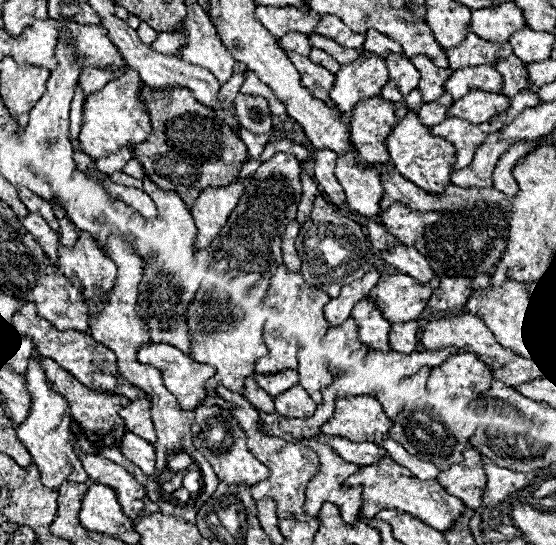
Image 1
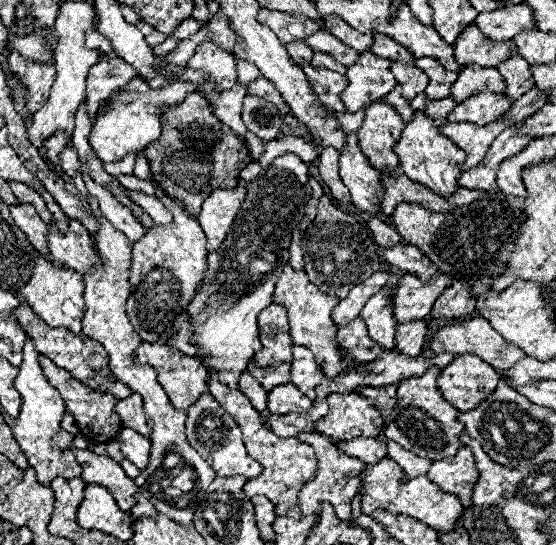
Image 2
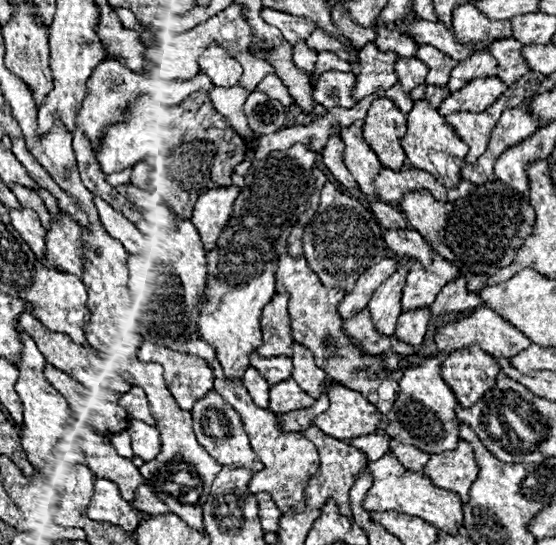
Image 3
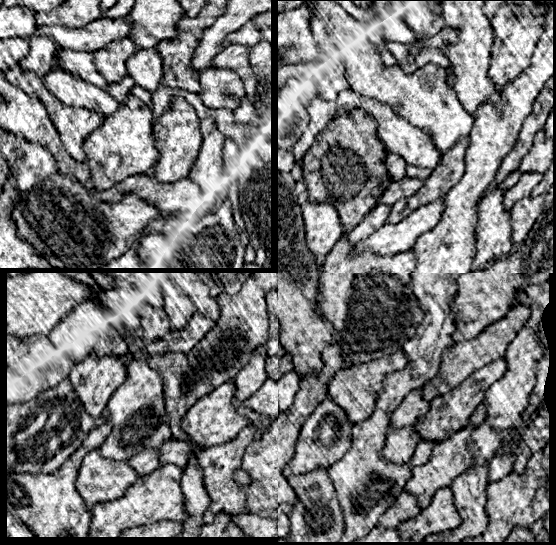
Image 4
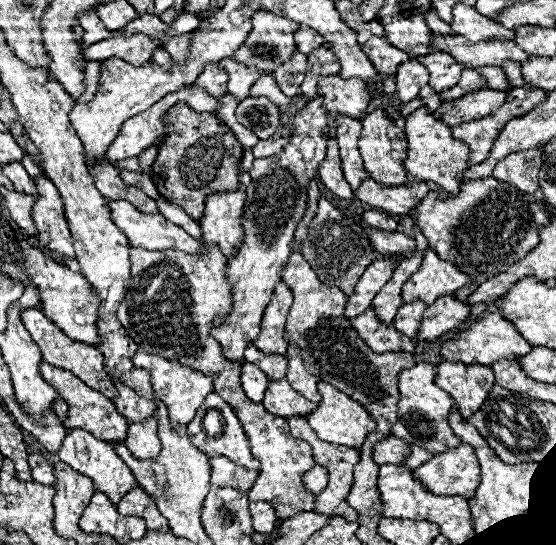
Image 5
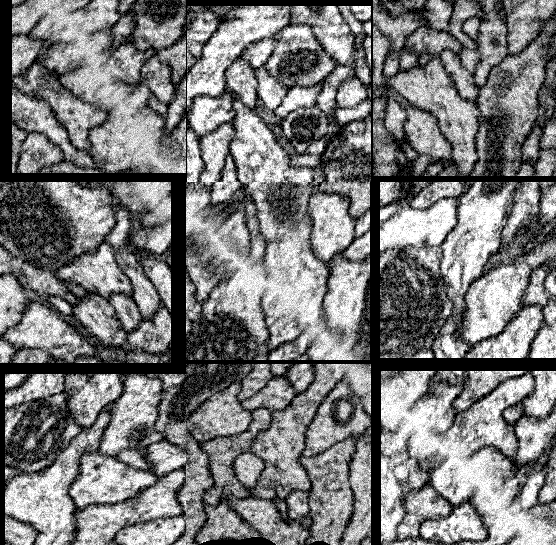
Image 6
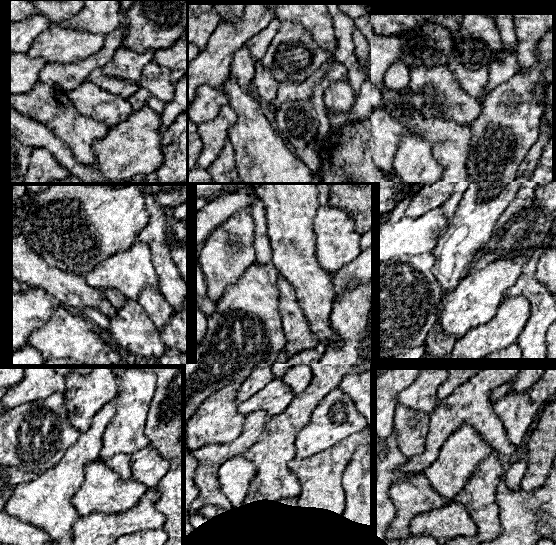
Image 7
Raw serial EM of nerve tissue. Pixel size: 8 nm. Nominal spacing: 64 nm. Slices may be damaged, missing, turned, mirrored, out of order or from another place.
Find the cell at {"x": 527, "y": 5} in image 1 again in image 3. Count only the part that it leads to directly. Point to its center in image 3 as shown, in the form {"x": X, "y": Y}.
{"x": 555, "y": 1}

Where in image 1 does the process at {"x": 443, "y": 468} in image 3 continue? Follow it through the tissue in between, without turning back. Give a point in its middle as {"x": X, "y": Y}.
{"x": 467, "y": 480}

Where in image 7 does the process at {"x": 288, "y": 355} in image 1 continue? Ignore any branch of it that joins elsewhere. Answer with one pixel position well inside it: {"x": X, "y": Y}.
{"x": 298, "y": 338}

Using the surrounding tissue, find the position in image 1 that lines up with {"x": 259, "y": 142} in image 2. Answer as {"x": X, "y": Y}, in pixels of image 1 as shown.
{"x": 253, "y": 139}

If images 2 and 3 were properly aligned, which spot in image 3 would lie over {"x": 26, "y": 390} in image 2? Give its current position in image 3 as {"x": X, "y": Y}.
{"x": 28, "y": 394}

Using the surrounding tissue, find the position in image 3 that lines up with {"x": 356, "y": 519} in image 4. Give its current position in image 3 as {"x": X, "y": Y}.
{"x": 193, "y": 511}

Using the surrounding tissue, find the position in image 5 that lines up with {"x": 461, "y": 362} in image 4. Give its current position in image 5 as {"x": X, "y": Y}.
{"x": 85, "y": 363}

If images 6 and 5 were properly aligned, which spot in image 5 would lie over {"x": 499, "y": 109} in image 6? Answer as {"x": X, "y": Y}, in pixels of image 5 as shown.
{"x": 54, "y": 114}

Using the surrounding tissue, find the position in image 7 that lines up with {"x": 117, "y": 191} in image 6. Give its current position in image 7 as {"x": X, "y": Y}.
{"x": 150, "y": 192}

